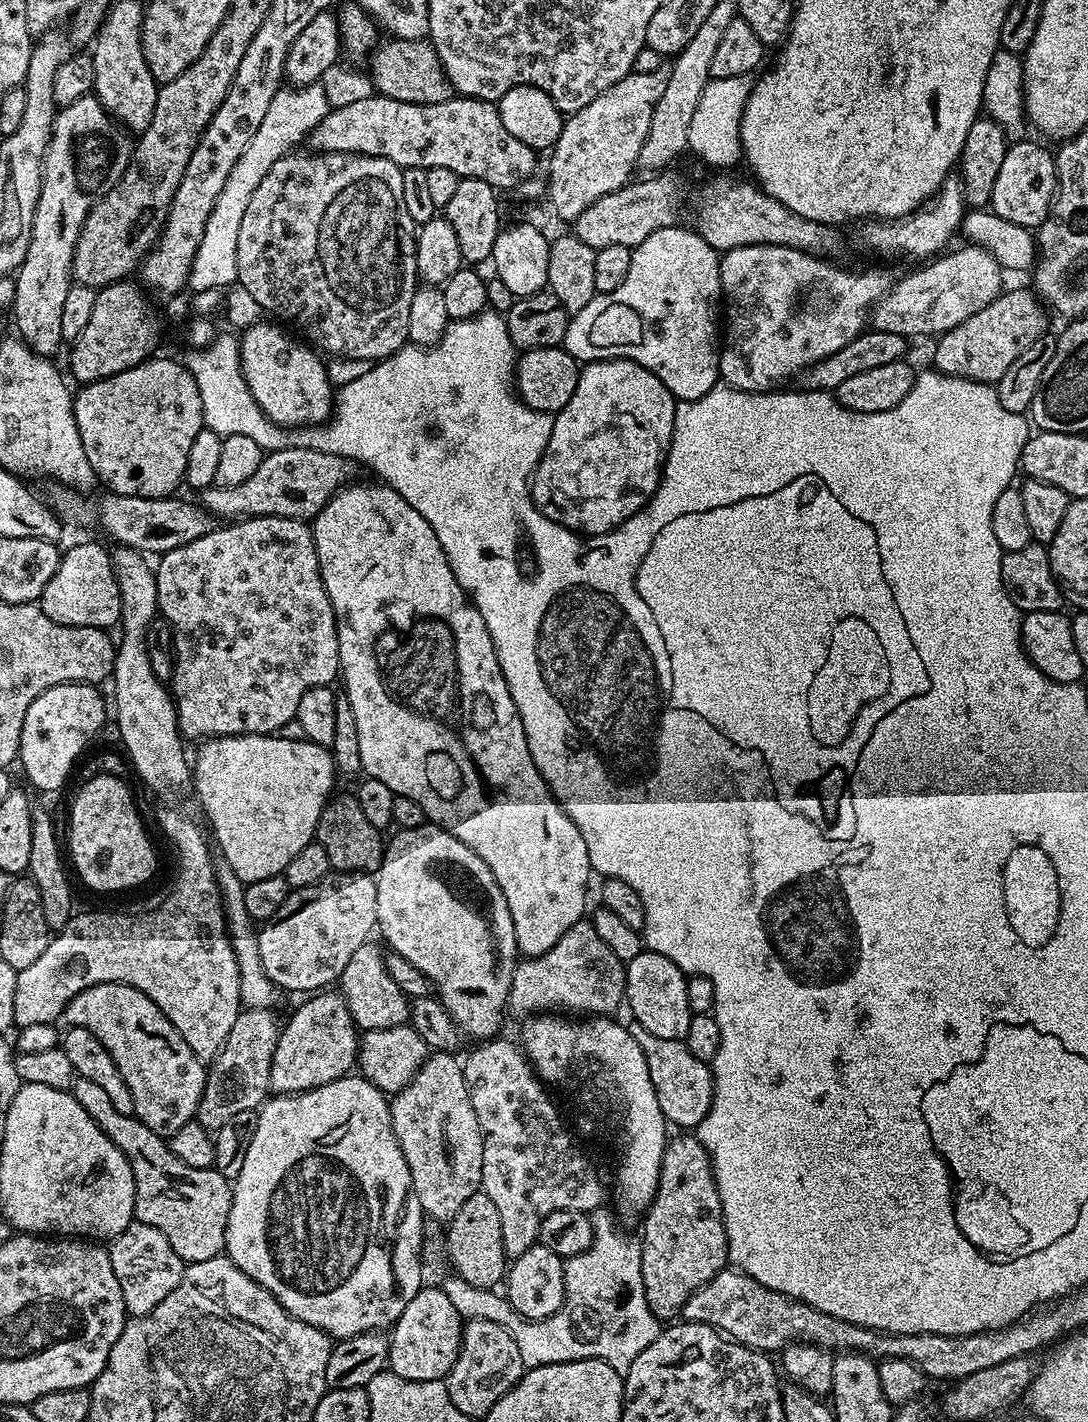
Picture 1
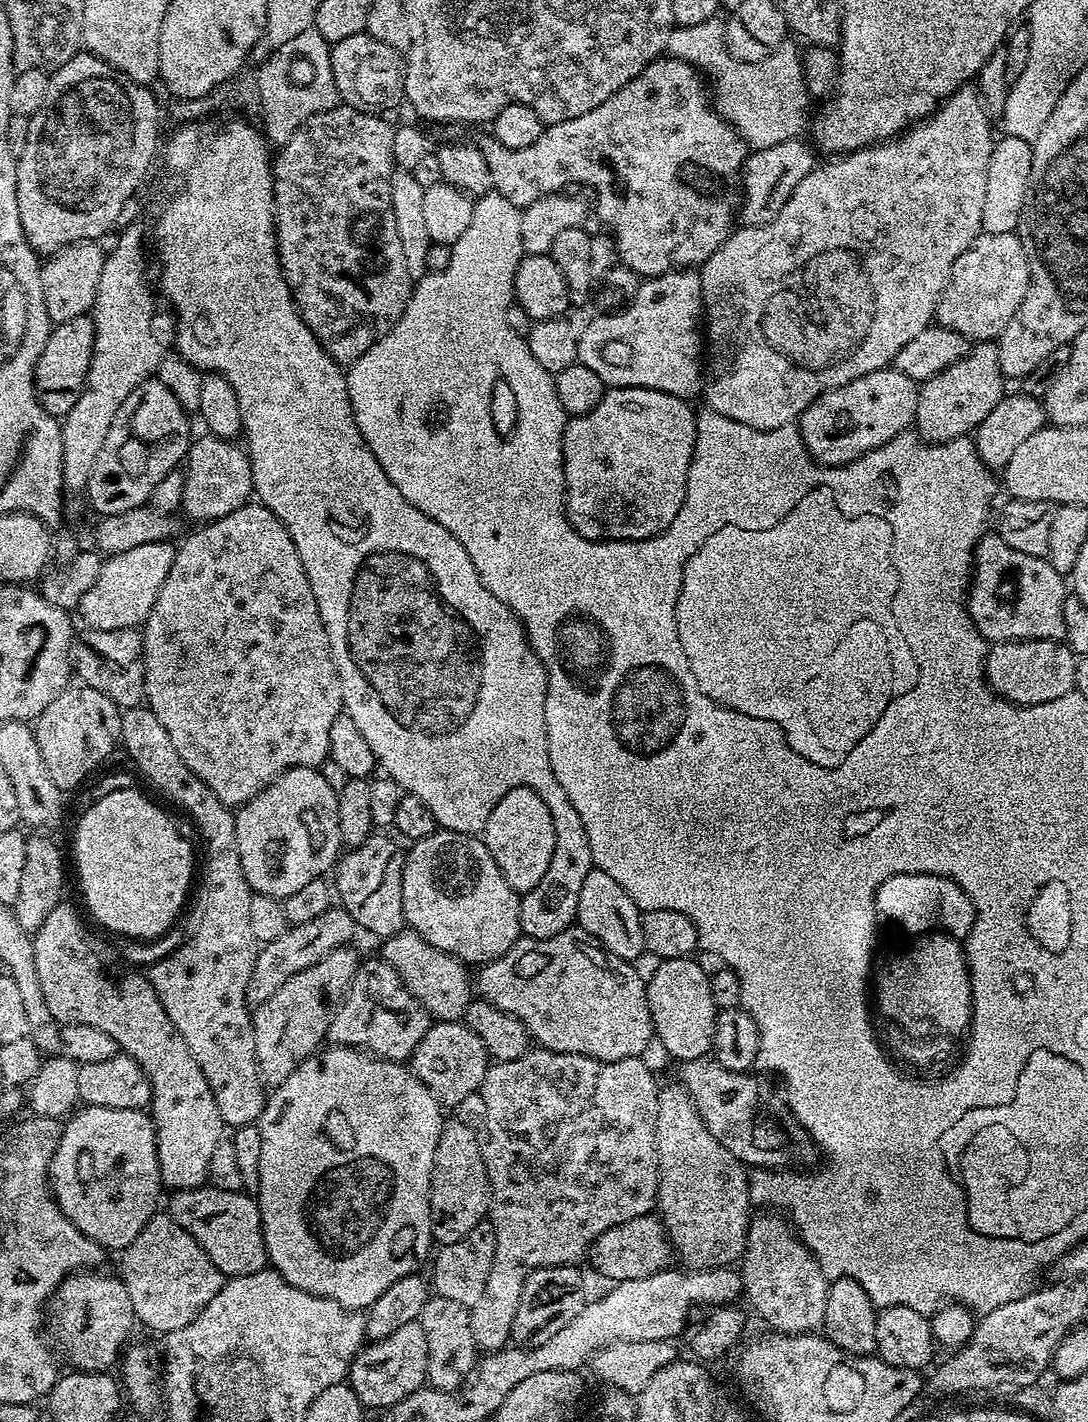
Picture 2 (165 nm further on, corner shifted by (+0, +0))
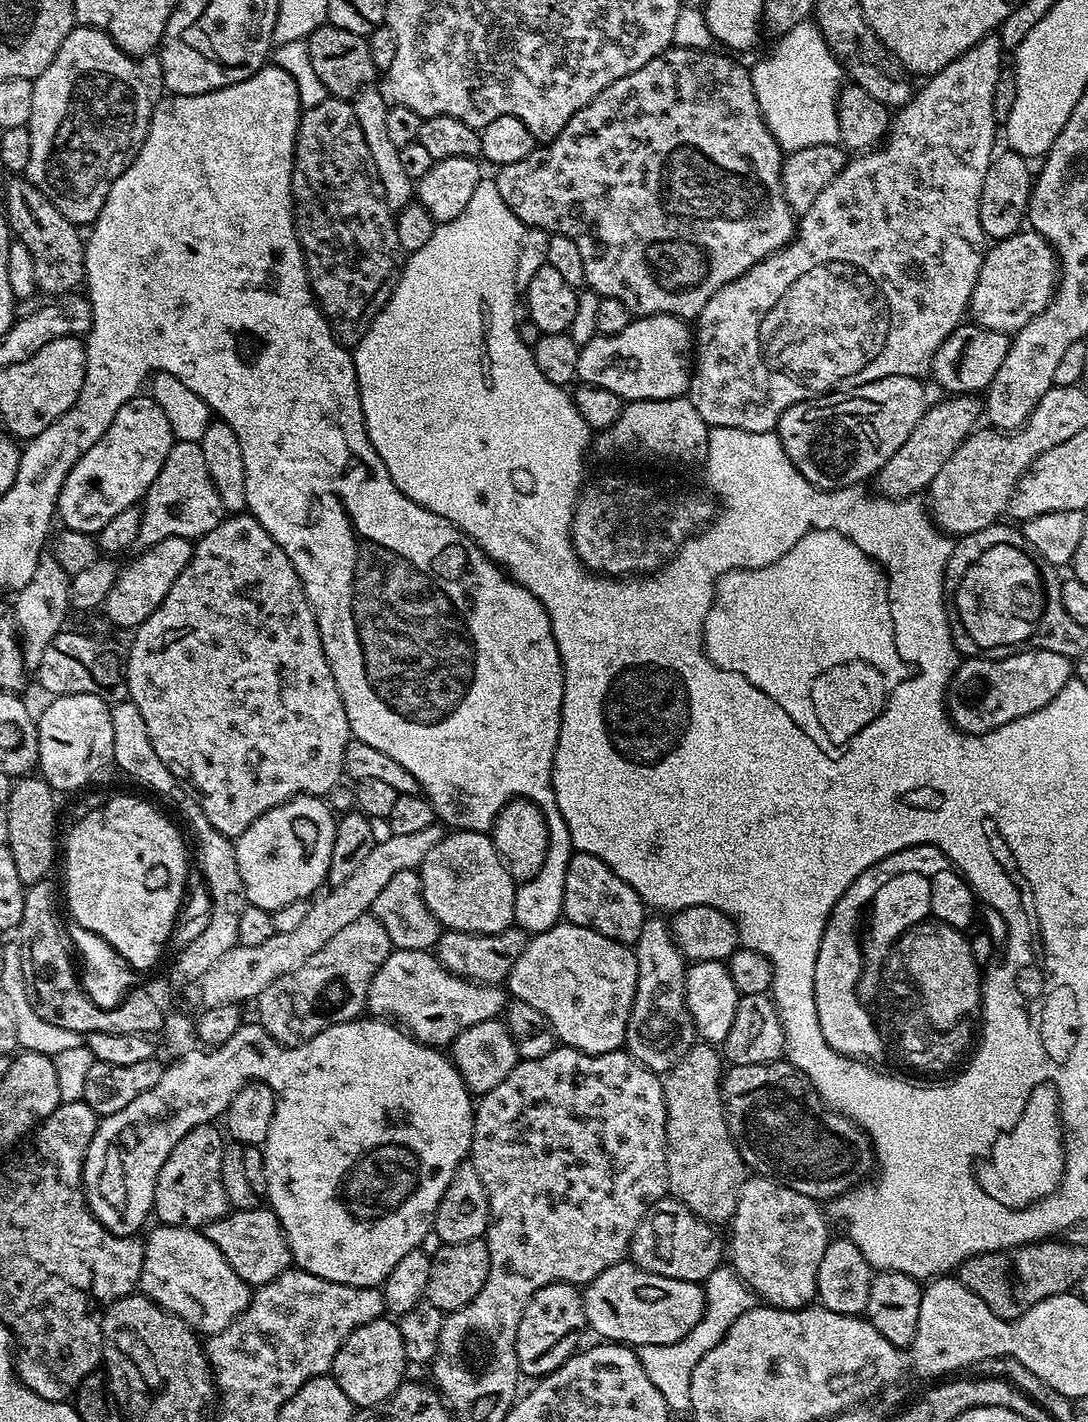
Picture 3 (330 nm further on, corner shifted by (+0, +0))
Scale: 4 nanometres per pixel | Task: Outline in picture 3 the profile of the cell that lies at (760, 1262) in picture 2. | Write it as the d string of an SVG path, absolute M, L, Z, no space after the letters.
M749 1175L742 1186L742 1194L738 1194L736 1213L730 1221L731 1267L765 1305L773 1308L809 1307L817 1299L818 1266L830 1239L827 1223L825 1209L806 1194L798 1194L798 1190L770 1176Z

